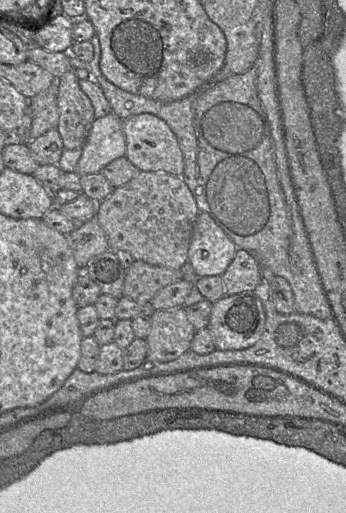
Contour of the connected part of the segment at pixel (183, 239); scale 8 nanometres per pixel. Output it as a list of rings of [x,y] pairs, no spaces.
[[[139,171],[129,182],[114,188],[112,193],[97,205],[96,220],[105,232],[111,250],[124,250],[135,260],[151,265],[181,269],[188,262],[193,228],[199,213],[196,200],[181,176]]]

